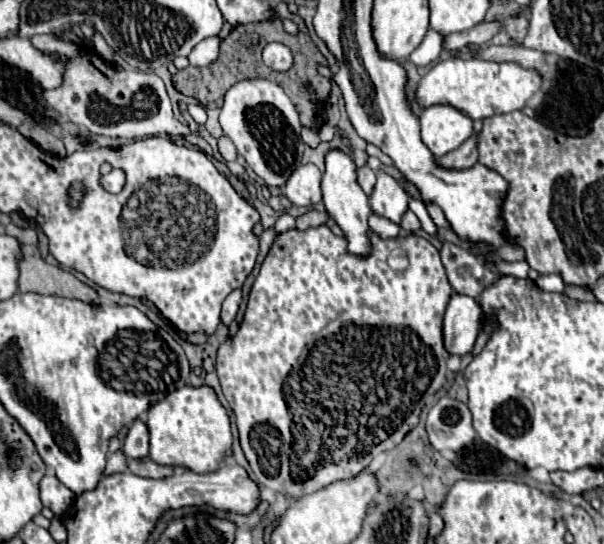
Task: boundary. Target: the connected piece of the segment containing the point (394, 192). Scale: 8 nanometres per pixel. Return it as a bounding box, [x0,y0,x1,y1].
[370,171,408,225]

